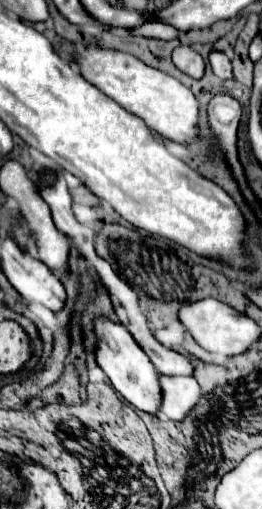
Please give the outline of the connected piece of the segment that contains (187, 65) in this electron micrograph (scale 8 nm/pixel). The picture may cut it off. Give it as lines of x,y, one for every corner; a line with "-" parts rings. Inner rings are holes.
181,46
173,52
173,64
191,78
203,78
205,74
205,60
189,46

